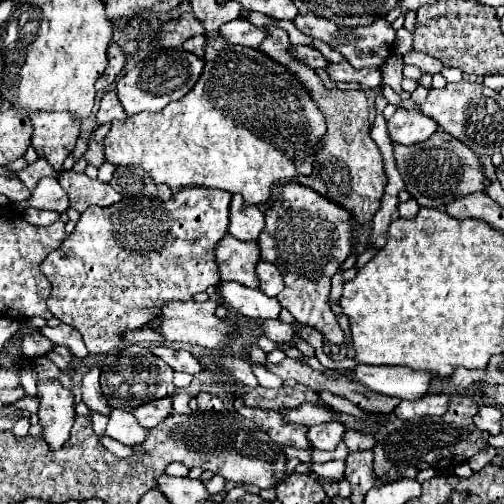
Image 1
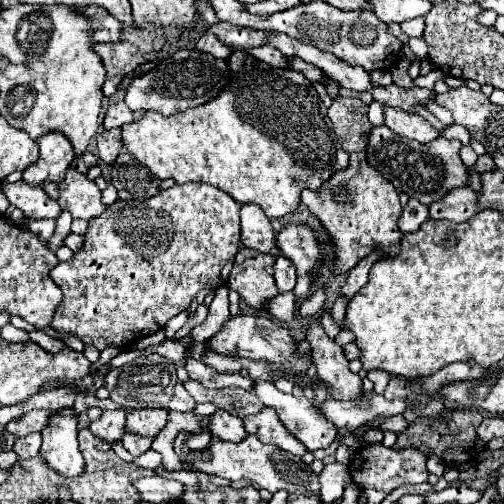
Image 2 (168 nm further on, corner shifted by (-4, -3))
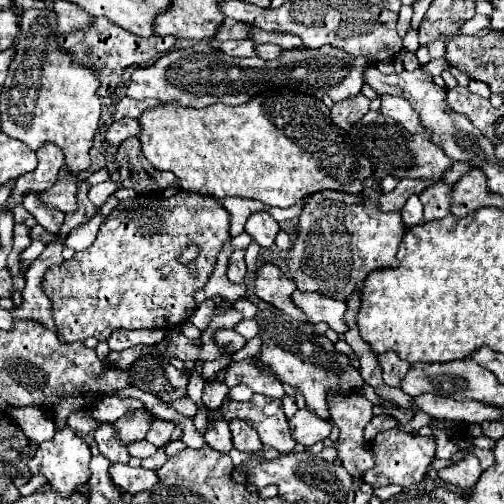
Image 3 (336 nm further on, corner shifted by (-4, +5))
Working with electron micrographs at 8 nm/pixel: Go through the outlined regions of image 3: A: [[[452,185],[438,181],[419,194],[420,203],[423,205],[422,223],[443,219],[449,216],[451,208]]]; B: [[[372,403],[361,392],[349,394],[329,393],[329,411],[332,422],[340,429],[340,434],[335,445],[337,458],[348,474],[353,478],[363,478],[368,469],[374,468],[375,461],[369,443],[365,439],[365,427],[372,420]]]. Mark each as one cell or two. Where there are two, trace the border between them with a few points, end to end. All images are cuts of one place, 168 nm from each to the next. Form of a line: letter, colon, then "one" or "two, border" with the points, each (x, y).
A: one
B: one

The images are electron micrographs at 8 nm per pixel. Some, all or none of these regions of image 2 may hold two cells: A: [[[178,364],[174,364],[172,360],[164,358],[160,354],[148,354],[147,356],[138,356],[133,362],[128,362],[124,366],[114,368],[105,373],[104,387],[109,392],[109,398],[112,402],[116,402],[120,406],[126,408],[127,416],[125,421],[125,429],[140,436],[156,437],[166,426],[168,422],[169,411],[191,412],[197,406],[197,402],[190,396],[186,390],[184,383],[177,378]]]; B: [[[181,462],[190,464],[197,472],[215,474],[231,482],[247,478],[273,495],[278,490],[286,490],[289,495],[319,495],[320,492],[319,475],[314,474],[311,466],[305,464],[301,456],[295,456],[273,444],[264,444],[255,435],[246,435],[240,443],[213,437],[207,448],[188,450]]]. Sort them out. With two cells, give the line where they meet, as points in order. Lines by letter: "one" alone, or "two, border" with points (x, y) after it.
A: two, border (127, 411), (129, 409), (155, 407), (163, 407), (168, 411)
B: one

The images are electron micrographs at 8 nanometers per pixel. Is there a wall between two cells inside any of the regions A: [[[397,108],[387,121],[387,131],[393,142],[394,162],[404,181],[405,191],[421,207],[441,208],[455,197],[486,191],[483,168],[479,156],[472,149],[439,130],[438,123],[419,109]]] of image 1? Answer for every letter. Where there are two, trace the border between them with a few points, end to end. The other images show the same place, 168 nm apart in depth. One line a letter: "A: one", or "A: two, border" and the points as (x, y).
A: two, border (439, 130), (436, 130), (424, 140), (413, 144), (406, 145), (393, 142)

